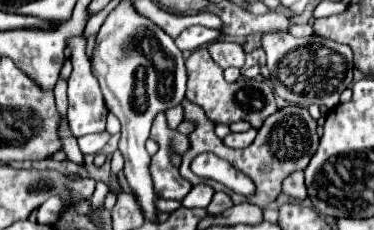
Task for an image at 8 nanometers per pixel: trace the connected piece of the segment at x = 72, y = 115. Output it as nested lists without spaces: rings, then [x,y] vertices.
[[[75,36],[67,40],[67,46],[73,48],[71,62],[73,72],[69,76],[69,126],[73,134],[85,136],[105,130],[107,106],[97,84],[97,78],[91,74],[91,64],[85,54],[85,38]]]

